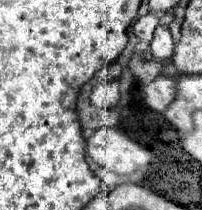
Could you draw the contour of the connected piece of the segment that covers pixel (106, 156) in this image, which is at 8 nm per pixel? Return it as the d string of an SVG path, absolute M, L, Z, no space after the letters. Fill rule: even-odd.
M101 128L87 140L87 154L115 174L131 174L149 166L153 156L121 128Z

